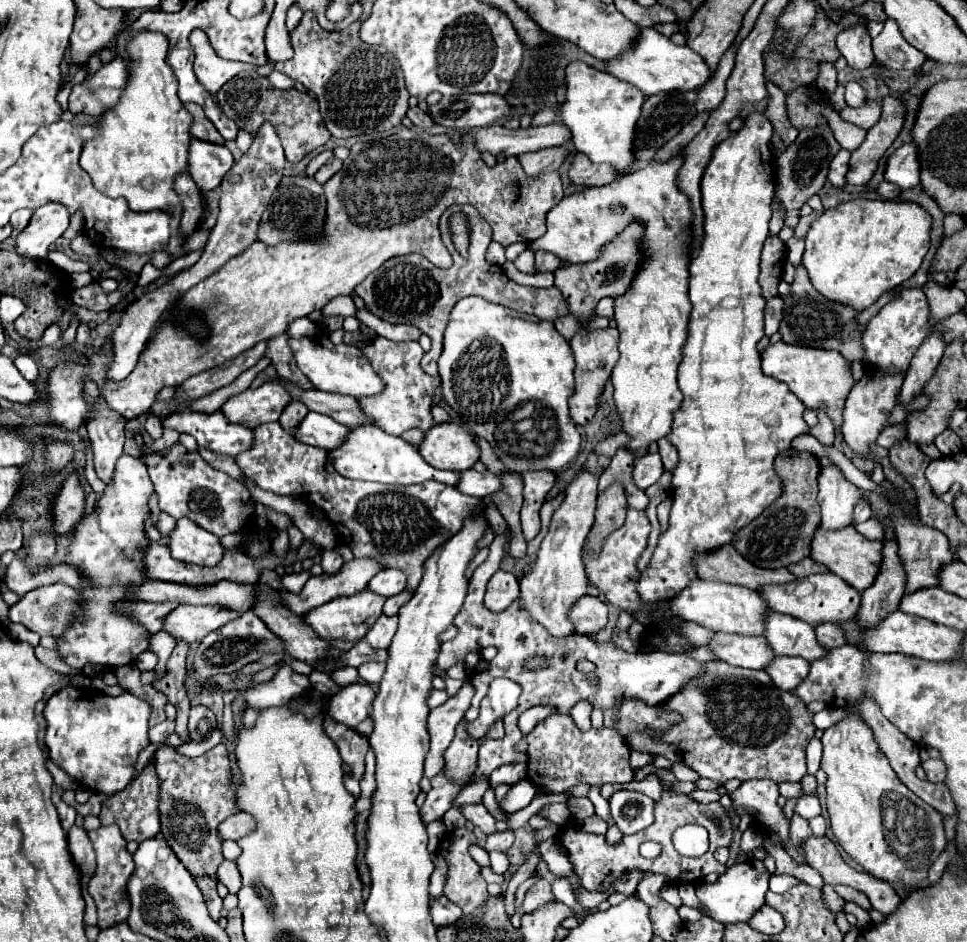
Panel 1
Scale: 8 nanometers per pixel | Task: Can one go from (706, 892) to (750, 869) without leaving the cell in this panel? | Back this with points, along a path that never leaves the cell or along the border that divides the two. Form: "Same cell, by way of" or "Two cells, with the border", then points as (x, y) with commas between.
Same cell, by way of (726, 891)

